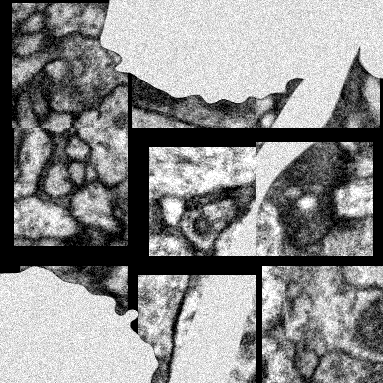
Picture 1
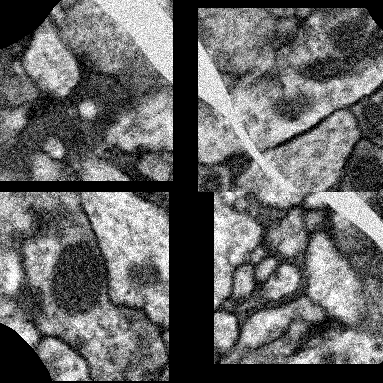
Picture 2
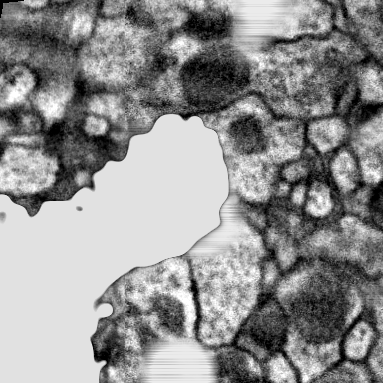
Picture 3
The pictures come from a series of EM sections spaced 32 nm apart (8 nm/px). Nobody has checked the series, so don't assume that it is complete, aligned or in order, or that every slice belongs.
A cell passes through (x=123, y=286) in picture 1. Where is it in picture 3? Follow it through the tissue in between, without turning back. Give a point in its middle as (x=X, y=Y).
(x=271, y=275)

